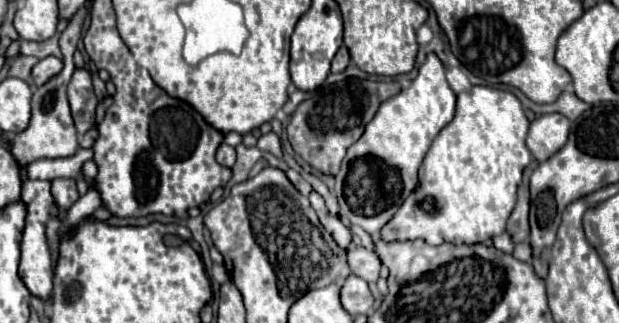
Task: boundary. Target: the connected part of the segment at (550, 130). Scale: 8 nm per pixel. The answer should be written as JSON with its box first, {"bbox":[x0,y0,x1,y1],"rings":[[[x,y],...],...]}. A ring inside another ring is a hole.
{"bbox":[527,114,569,162],"rings":[[[545,114],[531,122],[527,146],[537,162],[545,162],[561,150],[569,136],[569,120],[563,114]]]}

